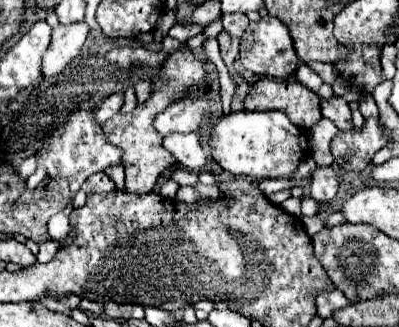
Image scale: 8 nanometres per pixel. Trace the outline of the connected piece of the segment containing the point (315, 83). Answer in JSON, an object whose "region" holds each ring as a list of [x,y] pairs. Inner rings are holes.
{"region":[[[299,65],[297,67],[297,71],[295,71],[295,79],[301,83],[301,85],[305,85],[307,89],[311,89],[313,93],[319,93],[319,87],[321,87],[321,77],[313,71],[313,69],[309,69],[307,65]]]}

